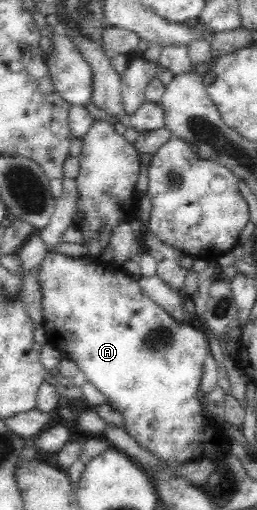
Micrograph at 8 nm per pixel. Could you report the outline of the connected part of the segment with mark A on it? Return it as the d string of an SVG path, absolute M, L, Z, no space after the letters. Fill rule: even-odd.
M48 251L38 270L42 291L42 324L46 342L61 349L84 372L86 379L107 398L107 403L123 416L124 427L139 443L168 468L179 468L201 458L226 458L230 439L223 426L207 418L200 396L201 376L210 352L207 335L191 324L176 322L140 288L124 270L96 258L69 257Z

